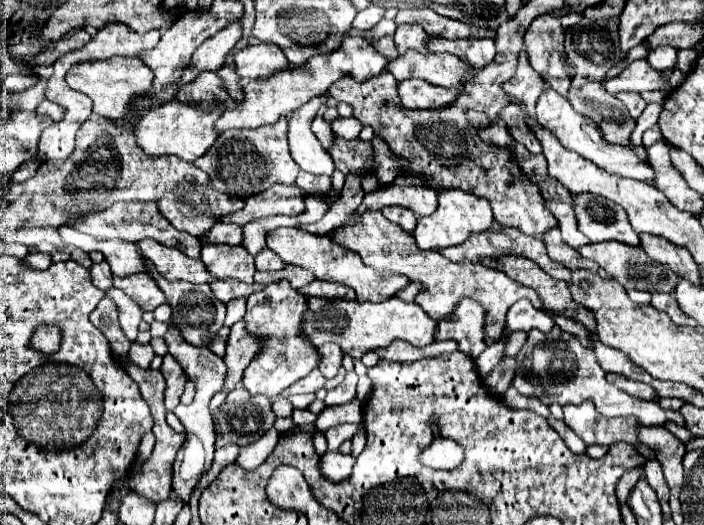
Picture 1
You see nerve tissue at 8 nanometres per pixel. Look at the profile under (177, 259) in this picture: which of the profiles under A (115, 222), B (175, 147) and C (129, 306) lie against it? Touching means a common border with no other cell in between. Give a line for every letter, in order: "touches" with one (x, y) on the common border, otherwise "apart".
A: touches (168, 246)
B: apart
C: apart

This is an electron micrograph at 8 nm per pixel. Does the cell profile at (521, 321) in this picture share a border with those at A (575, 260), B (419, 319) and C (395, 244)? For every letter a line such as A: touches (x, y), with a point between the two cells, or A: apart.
A: apart
B: apart
C: touches (514, 303)

